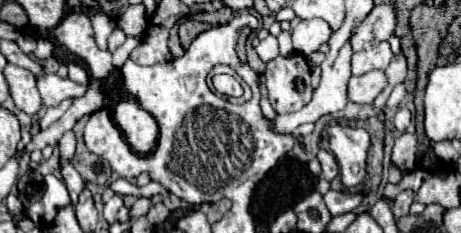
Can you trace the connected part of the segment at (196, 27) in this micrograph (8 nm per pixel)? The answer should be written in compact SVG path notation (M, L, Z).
M185 20L183 24L179 24L179 38L181 38L181 46L187 50L191 40L206 31L209 28L209 24L203 22L197 22L197 20Z

